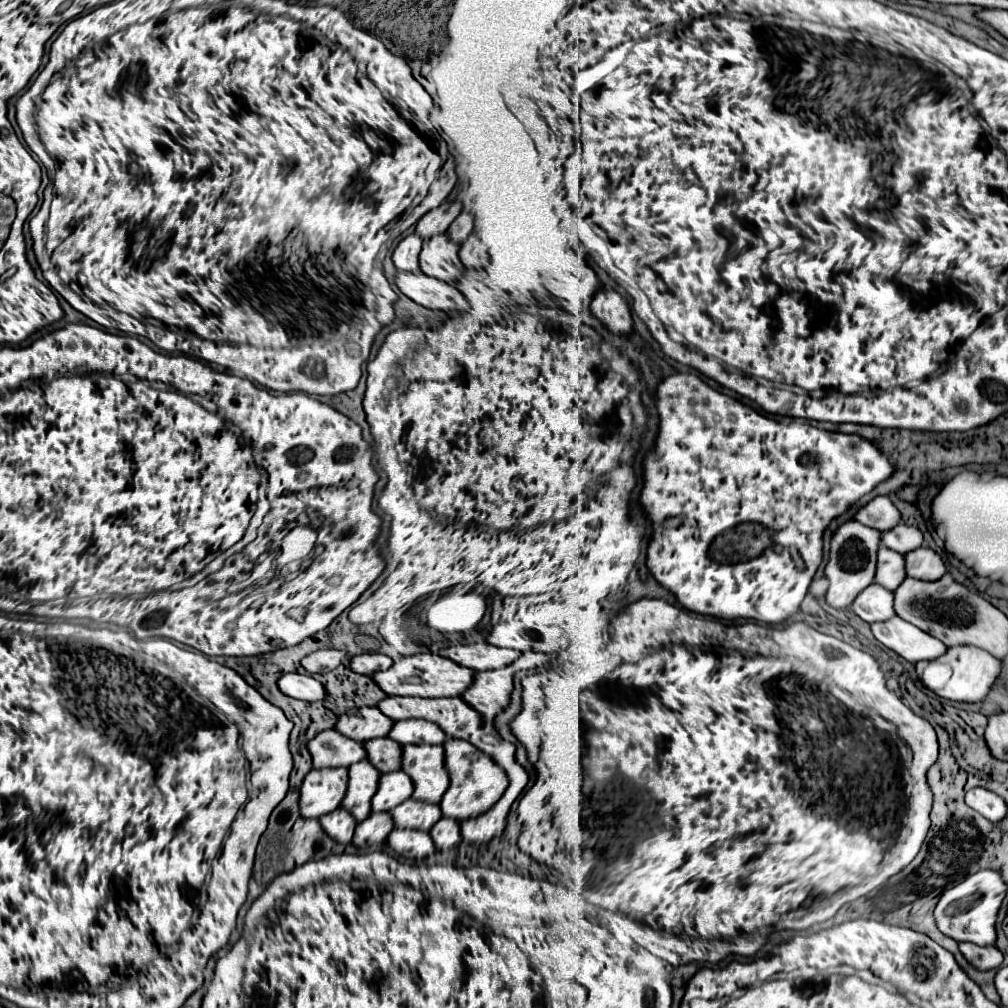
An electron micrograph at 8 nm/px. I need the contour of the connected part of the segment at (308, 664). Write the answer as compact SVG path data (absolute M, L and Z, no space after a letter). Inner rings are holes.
M317 650L317 652L311 652L309 656L305 656L301 660L301 666L309 672L309 674L315 674L315 672L329 672L329 670L335 670L341 660L343 660L343 652L341 650Z

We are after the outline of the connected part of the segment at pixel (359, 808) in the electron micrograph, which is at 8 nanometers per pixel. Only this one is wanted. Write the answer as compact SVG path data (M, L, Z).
M361 760L349 768L349 788L341 802L357 822L363 822L371 814L371 798L377 792L379 770L369 762Z

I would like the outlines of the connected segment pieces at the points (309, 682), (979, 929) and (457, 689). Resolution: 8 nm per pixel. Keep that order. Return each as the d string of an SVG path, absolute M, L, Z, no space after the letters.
M297 672L283 674L279 678L279 690L291 698L307 700L307 702L317 702L317 700L325 698L325 688L321 682L317 682L311 676L297 674Z
M981 870L971 878L967 878L965 882L953 886L939 898L939 904L935 908L937 928L957 942L973 942L979 946L995 944L997 938L995 920L1003 898L1005 898L1005 882L1001 880L1001 874L995 870Z
M415 654L397 660L389 670L373 674L373 680L385 694L393 696L421 696L421 698L441 698L441 696L459 696L465 688L471 686L475 672L463 668L451 660L439 658L437 654Z

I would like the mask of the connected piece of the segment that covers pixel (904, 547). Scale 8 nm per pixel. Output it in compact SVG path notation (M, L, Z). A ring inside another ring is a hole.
M897 524L891 530L881 532L881 544L899 552L899 554L905 554L909 550L919 548L923 544L923 536L915 526Z

